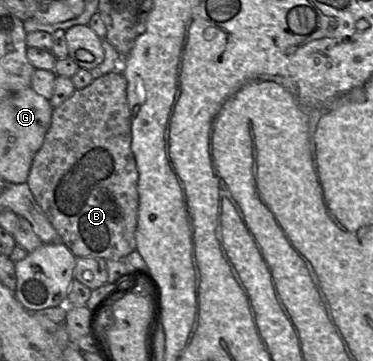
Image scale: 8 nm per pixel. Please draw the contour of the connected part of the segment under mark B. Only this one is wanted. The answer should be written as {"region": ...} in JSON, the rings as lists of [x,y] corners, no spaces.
{"region":[[[121,70],[107,73],[52,111],[51,124],[40,149],[34,155],[27,184],[35,201],[56,230],[60,241],[75,257],[104,260],[126,259],[136,248],[139,173],[131,148],[131,113],[127,100],[127,80]]]}

